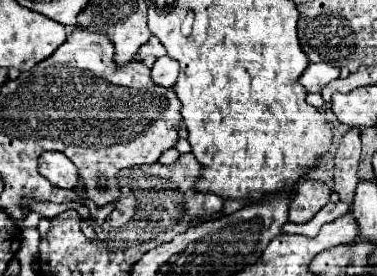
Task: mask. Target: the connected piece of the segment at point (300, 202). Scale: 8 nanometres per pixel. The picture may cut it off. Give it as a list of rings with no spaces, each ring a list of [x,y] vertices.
[[[304,179],[298,183],[296,193],[290,201],[290,211],[288,211],[288,221],[294,223],[306,223],[314,217],[316,211],[320,211],[330,197],[330,189],[320,183],[320,181],[310,181]]]

